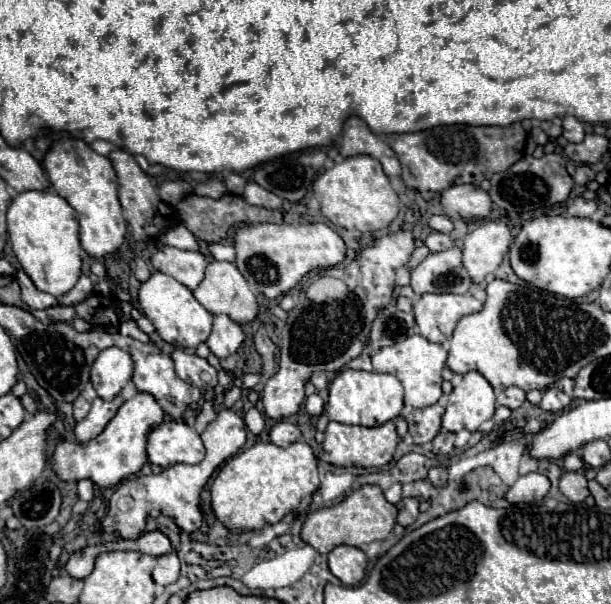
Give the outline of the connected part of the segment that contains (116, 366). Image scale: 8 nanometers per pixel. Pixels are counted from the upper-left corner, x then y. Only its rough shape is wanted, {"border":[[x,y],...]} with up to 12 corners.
{"border":[[115,346],[99,352],[91,382],[113,400],[133,376],[131,354]]}

